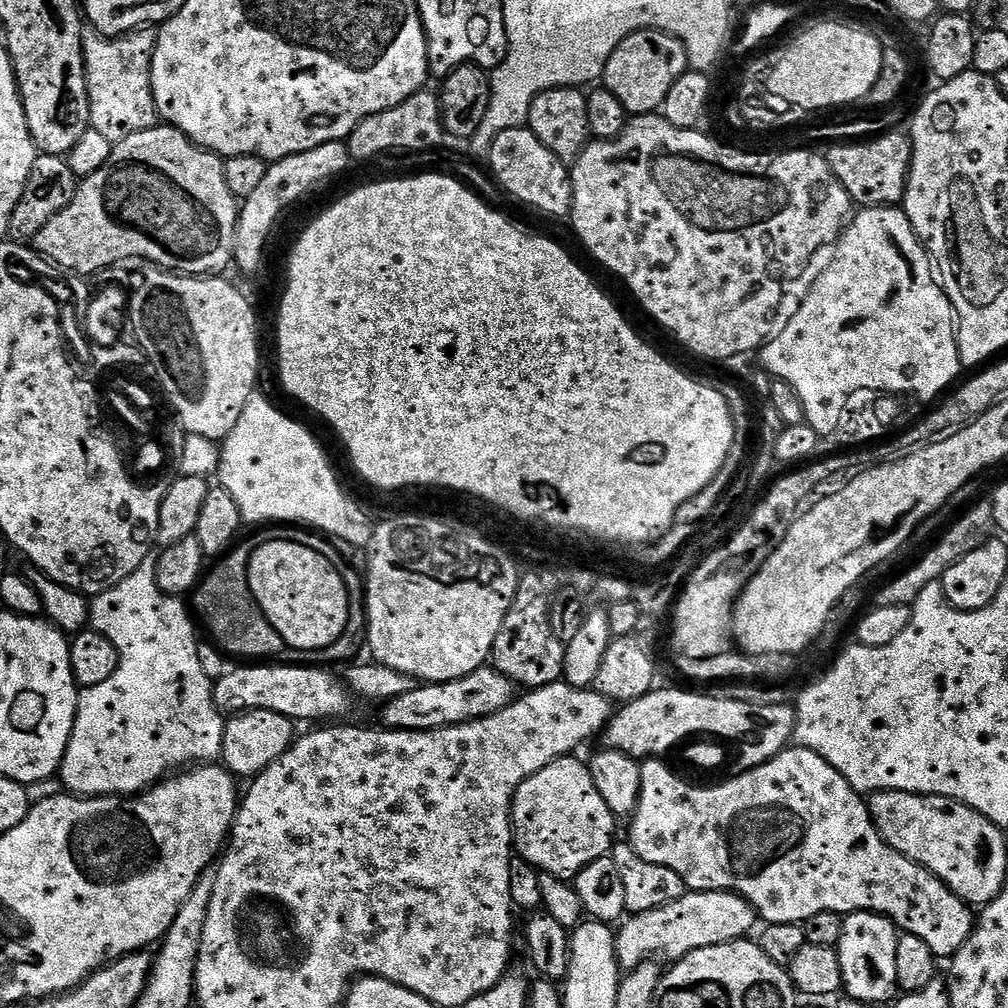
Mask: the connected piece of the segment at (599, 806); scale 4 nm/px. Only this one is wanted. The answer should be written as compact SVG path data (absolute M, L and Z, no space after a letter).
M570 755L550 762L550 766L526 778L512 799L512 835L519 859L521 856L533 864L537 873L567 881L590 862L609 855L617 839L618 817L598 794L587 763L576 759Z

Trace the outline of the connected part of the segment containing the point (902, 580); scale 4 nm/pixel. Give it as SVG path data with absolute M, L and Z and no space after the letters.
M984 502L984 504L974 505L965 516L958 517L945 530L944 537L913 568L906 569L901 576L894 577L889 584L884 584L877 590L876 601L874 601L875 607L902 606L903 604L911 606L918 598L918 594L922 590L926 590L926 586L941 580L946 574L946 570L950 570L950 566L954 566L954 562L966 558L966 554L970 554L970 550L978 550L978 546L982 546L988 540L993 539L995 528L996 519L991 503Z

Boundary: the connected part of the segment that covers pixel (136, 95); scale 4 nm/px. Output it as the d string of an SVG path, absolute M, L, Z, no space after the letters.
M151 27L138 28L124 36L102 36L95 31L84 33L84 69L90 98L90 127L103 134L113 146L120 144L130 134L157 127L156 103L152 93L152 51L156 45L156 32Z

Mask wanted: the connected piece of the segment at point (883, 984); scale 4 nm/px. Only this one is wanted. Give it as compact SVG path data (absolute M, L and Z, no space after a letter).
M877 912L847 913L838 951L844 979L843 991L851 999L876 1006L886 1003L888 999L891 1001L897 995L898 929L888 917L880 916Z

